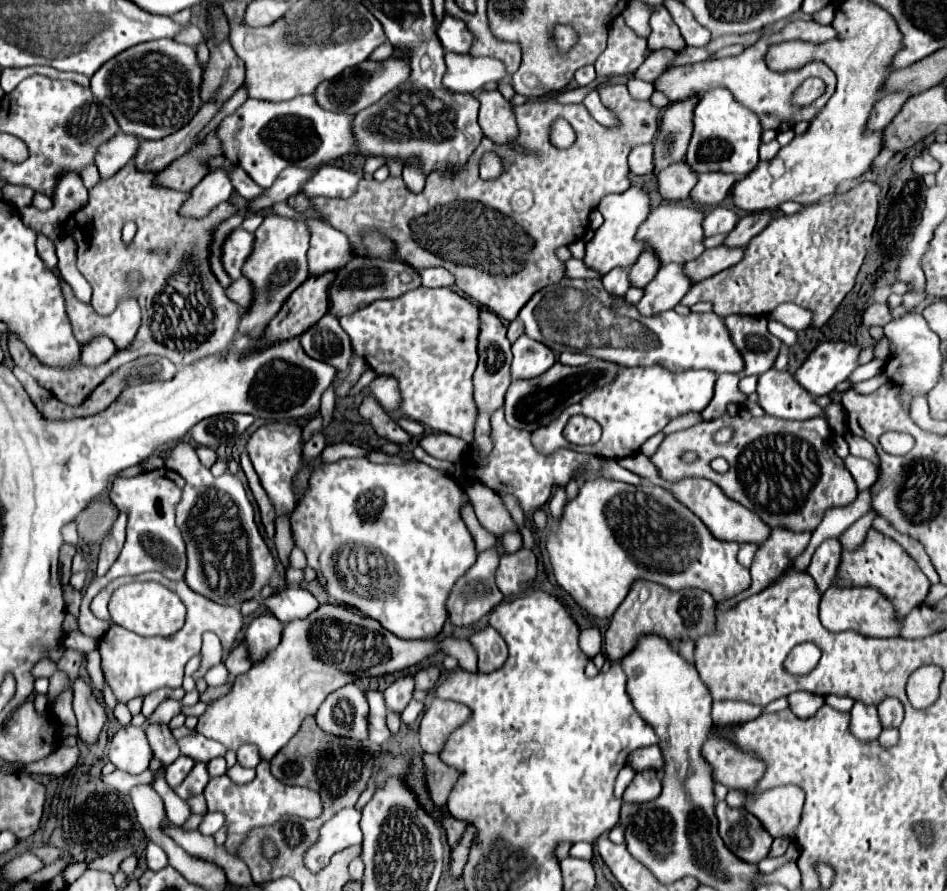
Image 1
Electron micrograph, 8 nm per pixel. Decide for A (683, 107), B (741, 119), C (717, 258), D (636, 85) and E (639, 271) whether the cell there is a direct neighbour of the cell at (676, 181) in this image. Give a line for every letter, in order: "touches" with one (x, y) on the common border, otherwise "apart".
A: touches (669, 165)
B: touches (690, 167)
C: apart
D: apart
E: apart

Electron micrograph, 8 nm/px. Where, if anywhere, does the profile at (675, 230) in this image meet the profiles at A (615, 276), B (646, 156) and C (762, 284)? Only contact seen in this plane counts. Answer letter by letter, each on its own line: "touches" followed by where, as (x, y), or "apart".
A: apart
B: apart
C: apart

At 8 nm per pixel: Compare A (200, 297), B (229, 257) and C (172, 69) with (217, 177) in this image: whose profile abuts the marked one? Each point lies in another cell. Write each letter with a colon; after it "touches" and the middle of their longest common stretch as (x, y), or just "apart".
A: touches (200, 216)
B: apart
C: apart

